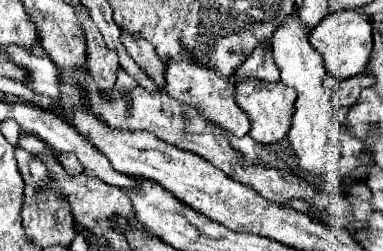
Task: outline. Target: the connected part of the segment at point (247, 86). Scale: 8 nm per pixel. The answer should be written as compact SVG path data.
M242 80L240 84L236 84L236 102L246 112L246 116L252 120L252 130L248 134L260 144L280 142L290 132L294 100L296 100L296 92L292 92L292 88L280 82L270 84L262 80Z

